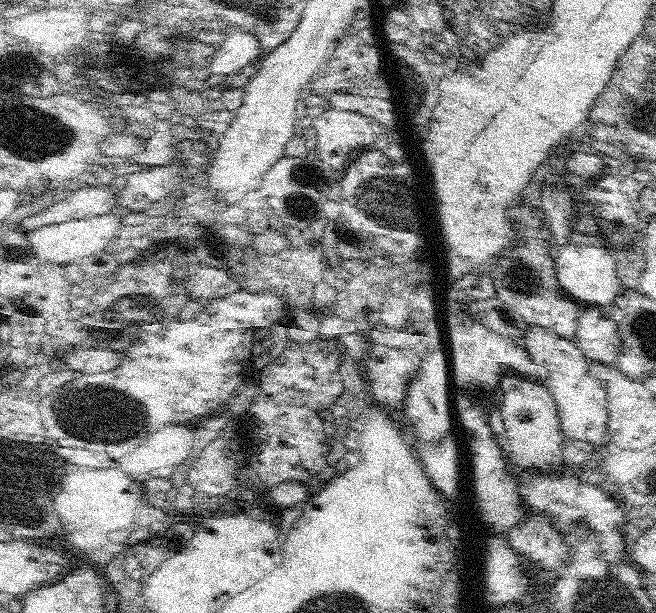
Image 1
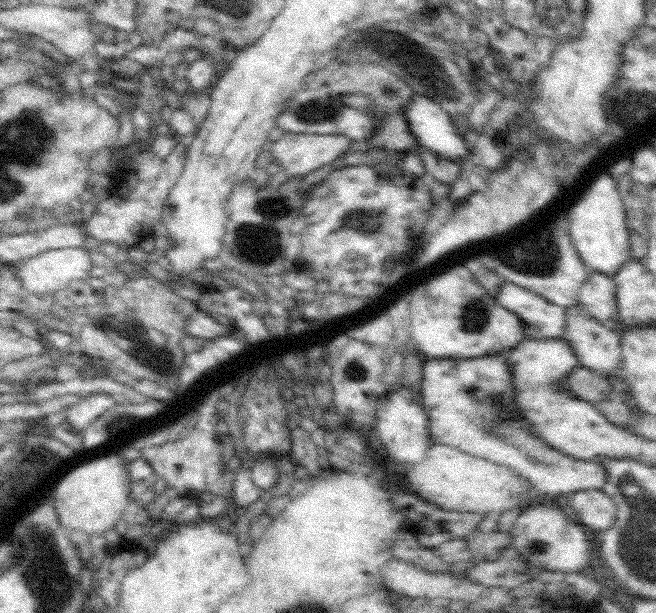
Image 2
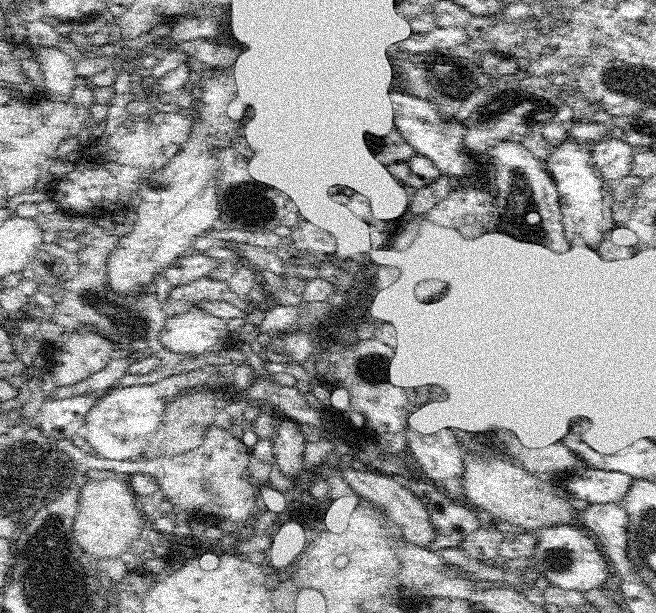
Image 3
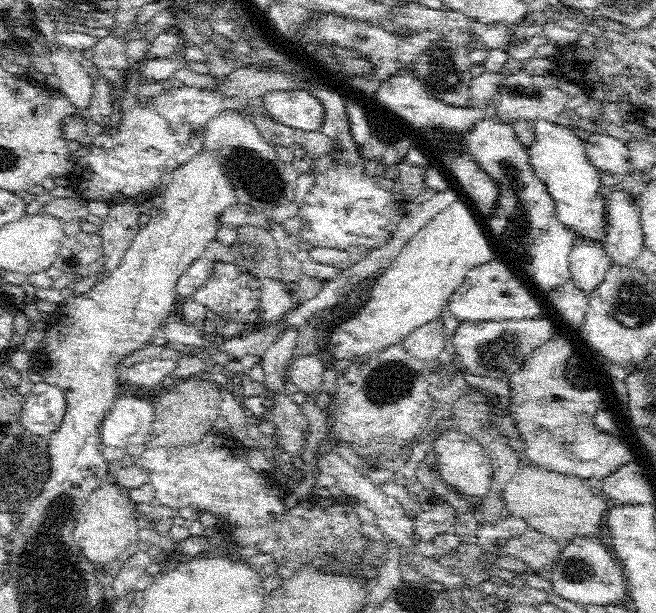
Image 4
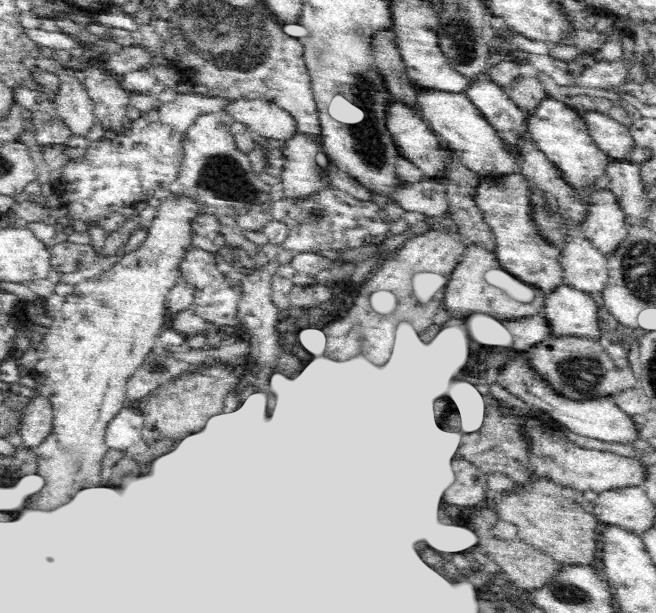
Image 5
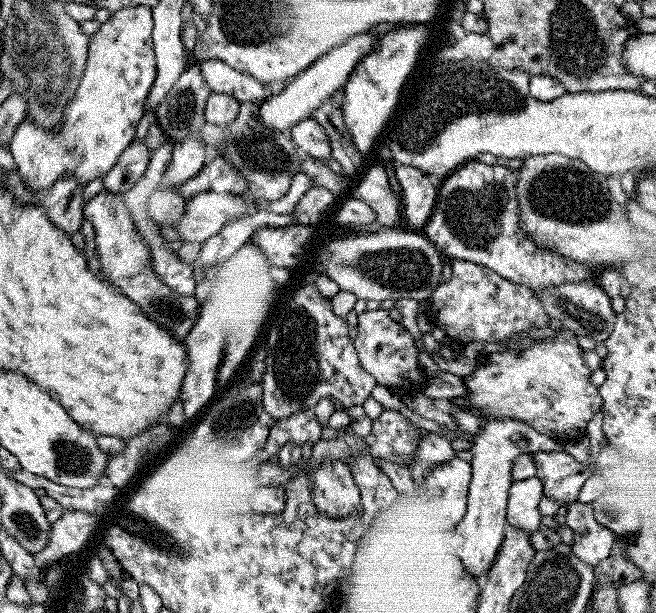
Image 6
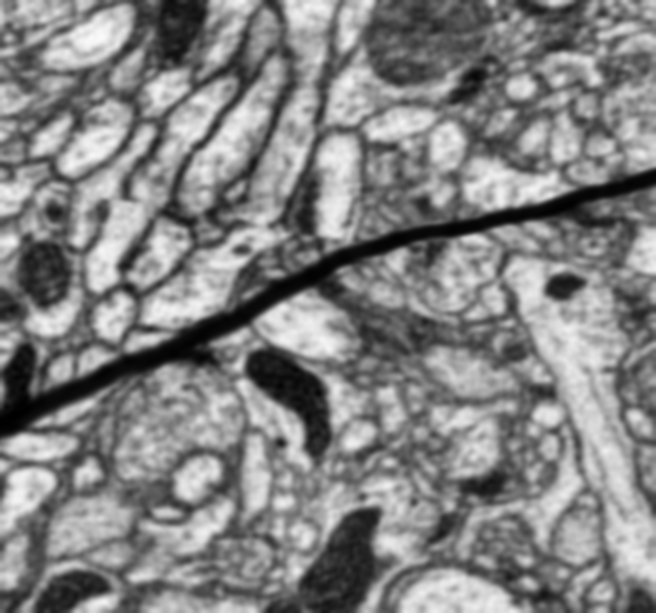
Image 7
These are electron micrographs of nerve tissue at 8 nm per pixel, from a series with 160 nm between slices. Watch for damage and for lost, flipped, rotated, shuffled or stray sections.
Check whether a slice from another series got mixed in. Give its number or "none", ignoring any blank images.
6

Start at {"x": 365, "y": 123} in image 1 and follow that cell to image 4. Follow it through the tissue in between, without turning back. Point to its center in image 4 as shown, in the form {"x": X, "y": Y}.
{"x": 298, "y": 110}

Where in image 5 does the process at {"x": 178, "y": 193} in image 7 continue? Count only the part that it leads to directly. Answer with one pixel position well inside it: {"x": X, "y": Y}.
{"x": 416, "y": 142}

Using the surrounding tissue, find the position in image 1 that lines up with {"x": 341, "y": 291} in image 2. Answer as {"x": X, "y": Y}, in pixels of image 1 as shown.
{"x": 378, "y": 258}

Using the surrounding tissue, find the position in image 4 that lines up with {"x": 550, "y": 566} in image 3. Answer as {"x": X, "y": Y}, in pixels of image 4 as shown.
{"x": 563, "y": 570}

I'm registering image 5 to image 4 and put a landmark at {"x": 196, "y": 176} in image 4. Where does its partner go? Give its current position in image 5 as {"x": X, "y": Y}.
{"x": 183, "y": 188}

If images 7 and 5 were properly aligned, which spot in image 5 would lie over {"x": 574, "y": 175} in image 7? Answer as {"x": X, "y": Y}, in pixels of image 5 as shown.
{"x": 73, "y": 153}

